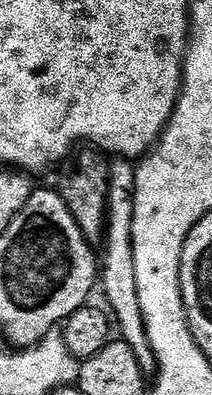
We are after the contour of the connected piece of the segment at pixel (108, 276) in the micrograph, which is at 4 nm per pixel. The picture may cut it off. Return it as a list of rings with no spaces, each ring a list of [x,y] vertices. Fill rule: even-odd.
[[[115,158],[110,164],[110,184],[106,202],[106,238],[100,251],[100,291],[110,302],[116,331],[121,342],[127,343],[140,361],[140,369],[150,373],[157,368],[158,359],[152,353],[144,313],[140,309],[140,293],[136,285],[136,257],[132,253],[132,217],[136,213],[136,167],[131,160]]]

